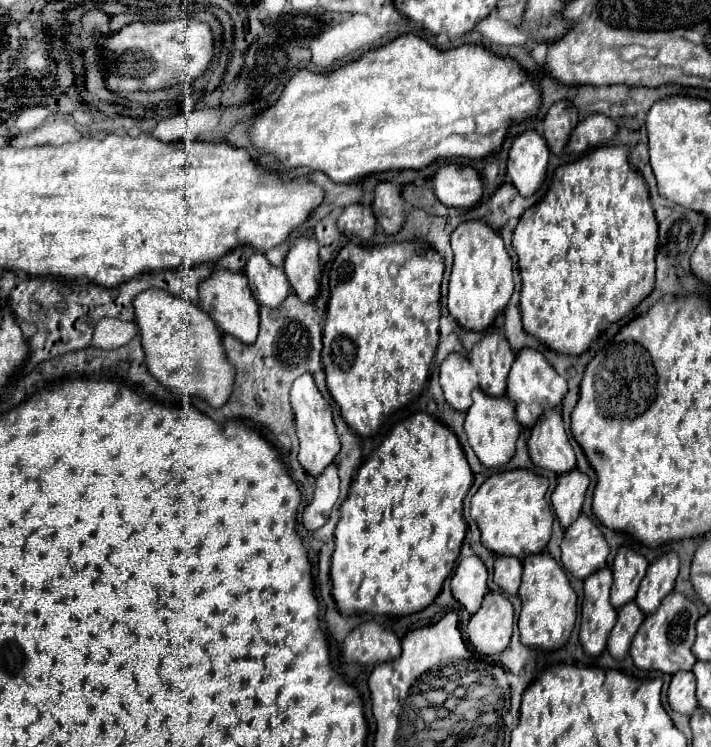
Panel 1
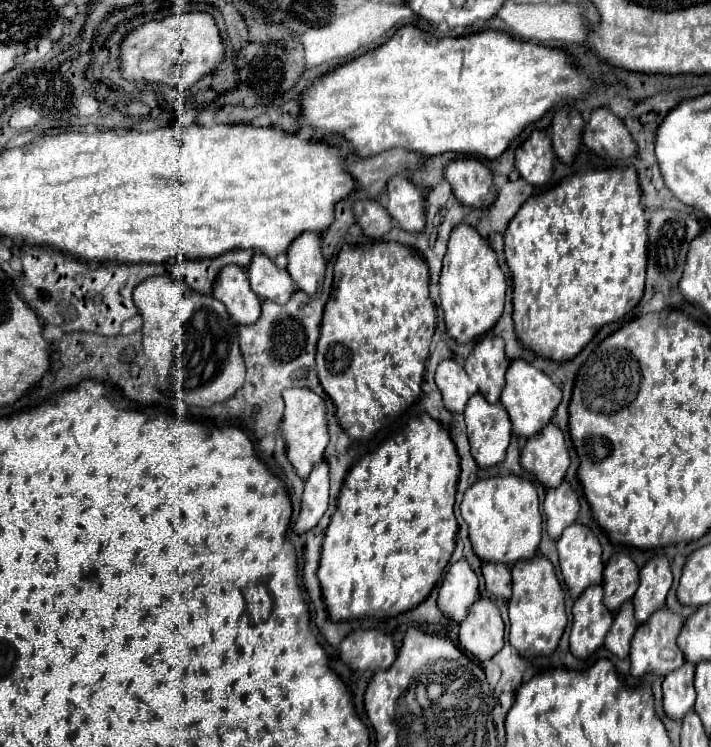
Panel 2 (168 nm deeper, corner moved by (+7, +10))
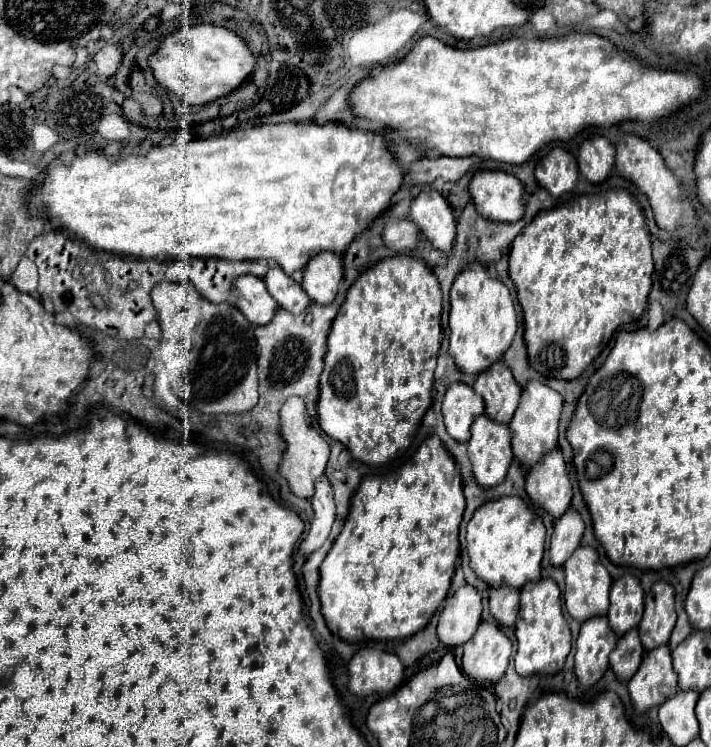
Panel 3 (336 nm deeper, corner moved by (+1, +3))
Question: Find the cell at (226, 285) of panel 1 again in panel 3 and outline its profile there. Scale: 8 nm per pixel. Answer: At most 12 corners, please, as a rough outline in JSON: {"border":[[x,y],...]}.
{"border":[[264,279],[234,281],[236,307],[254,325],[268,325],[278,311]]}

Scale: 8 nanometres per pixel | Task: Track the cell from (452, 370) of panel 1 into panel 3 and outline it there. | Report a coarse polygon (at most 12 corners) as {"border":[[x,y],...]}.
{"border":[[452,383],[442,401],[452,439],[468,441],[484,413],[482,397],[464,383]]}

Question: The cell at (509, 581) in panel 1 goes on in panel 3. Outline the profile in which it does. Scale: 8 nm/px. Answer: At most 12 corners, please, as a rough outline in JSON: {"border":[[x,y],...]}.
{"border":[[490,589],[492,617],[504,627],[518,621],[520,593]]}

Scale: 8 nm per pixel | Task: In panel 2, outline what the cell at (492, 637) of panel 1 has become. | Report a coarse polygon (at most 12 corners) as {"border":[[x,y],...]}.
{"border":[[482,596],[460,624],[460,646],[490,660],[504,644],[494,600]]}

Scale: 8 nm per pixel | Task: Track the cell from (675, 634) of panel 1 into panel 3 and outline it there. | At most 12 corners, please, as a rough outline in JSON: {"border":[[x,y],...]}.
{"border":[[670,647],[644,655],[628,681],[636,713],[678,691]]}

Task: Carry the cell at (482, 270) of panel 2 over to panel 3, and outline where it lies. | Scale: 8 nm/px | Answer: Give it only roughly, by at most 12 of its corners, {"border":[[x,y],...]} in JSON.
{"border":[[480,263],[450,291],[448,353],[462,373],[500,361],[516,333],[508,287]]}

